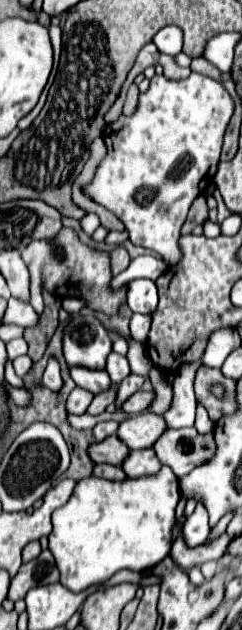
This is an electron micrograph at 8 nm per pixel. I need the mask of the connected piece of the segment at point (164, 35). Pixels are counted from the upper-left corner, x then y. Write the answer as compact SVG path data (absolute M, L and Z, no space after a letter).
M164 26L156 36L154 36L154 44L158 46L158 50L162 54L168 56L176 56L182 52L182 32L178 30L178 26Z

